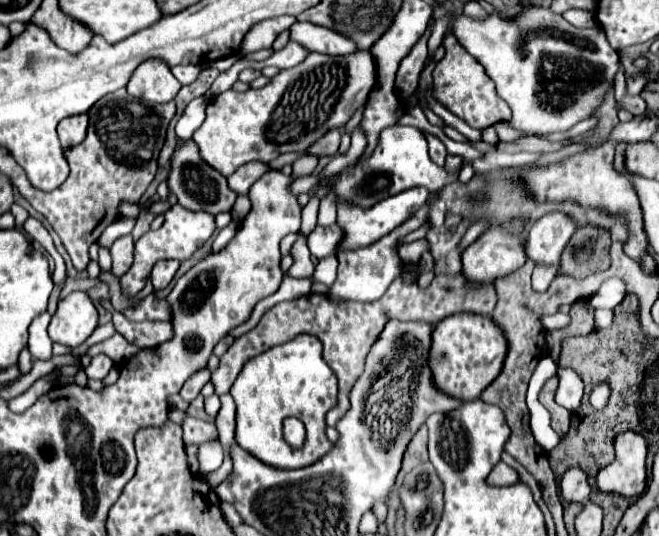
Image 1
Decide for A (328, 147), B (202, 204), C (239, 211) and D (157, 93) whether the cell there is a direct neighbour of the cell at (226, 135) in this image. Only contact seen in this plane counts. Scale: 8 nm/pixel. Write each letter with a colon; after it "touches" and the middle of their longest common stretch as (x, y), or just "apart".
A: touches (322, 136)
B: touches (205, 162)
C: apart
D: apart

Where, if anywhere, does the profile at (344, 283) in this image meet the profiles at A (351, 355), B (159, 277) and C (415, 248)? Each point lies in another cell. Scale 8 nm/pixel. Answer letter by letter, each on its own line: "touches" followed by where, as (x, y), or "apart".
A: touches (373, 300)
B: apart
C: touches (400, 257)

